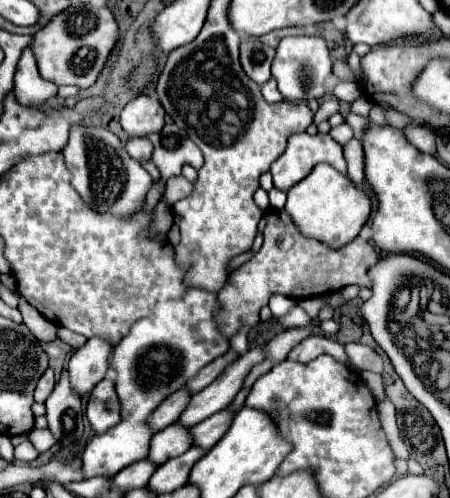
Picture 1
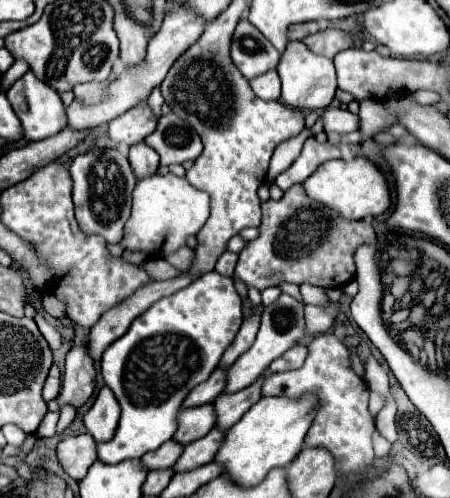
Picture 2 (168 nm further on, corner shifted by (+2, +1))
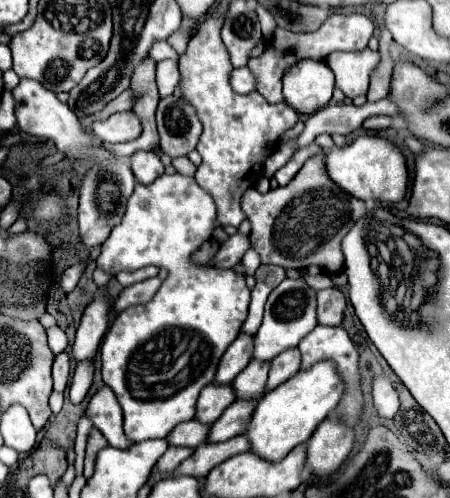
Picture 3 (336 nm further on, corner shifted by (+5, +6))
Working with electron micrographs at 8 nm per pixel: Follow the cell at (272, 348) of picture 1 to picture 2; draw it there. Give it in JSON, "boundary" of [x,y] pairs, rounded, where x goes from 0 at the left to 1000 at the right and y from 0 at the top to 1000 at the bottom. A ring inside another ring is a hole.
{"boundary":[[[740,608],[731,616],[700,616],[678,612],[678,669],[682,673],[709,673],[727,669],[731,657],[744,645],[744,616]]]}

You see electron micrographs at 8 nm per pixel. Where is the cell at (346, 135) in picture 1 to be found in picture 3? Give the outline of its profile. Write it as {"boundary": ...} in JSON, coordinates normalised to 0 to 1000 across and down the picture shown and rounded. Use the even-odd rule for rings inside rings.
{"boundary":[[[827,233],[809,245],[813,261],[858,261],[871,253],[871,237],[867,233]]]}

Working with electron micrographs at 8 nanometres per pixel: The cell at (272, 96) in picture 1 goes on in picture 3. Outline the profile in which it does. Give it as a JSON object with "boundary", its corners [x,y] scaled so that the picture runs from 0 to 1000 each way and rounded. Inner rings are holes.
{"boundary":[[[547,133],[542,137],[520,137],[516,149],[511,149],[511,173],[529,189],[551,189],[569,177],[569,161]]]}

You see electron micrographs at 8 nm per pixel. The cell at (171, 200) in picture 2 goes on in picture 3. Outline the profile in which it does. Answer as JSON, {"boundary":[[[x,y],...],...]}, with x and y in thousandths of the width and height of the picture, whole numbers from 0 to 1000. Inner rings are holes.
{"boundary":[[[364,349],[333,373],[302,369],[284,402],[271,446],[249,458],[227,506],[213,522],[218,538],[251,556],[271,542],[296,544],[316,534],[364,534],[373,542],[351,590],[324,606],[271,622],[240,659],[227,695],[227,759],[262,795],[276,823],[276,867],[289,884],[316,888],[338,880],[369,880],[391,851],[436,835],[436,803],[444,783],[476,763],[484,727],[502,699],[524,683],[551,635],[556,578],[538,550],[493,538],[458,538],[427,526],[427,510],[458,486],[480,458],[480,410],[471,394],[449,382],[431,357],[404,349]]]}

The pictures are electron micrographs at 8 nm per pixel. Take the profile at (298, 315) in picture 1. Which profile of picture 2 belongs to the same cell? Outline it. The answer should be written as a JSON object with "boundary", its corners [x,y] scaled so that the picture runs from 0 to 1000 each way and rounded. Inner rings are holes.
{"boundary":[[[624,592],[607,612],[589,616],[580,629],[580,653],[571,665],[571,681],[558,693],[558,701],[549,709],[540,709],[504,745],[504,769],[500,769],[500,785],[496,789],[527,789],[536,781],[544,781],[549,773],[558,773],[598,733],[607,721],[629,713],[629,693],[656,689],[678,673],[678,641],[673,641],[673,608],[664,608],[660,600],[642,596],[642,592]]]}

